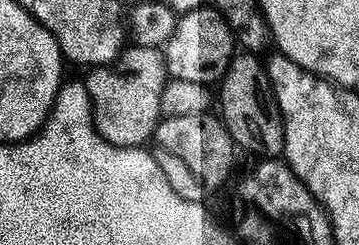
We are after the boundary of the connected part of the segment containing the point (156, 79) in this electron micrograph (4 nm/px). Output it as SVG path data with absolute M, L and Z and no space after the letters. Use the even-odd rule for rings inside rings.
M133 45L126 48L117 60L105 65L95 65L84 74L85 90L89 104L93 106L93 126L107 143L119 147L141 147L152 138L157 122L162 120L161 95L167 80L165 55L160 48L152 45Z

